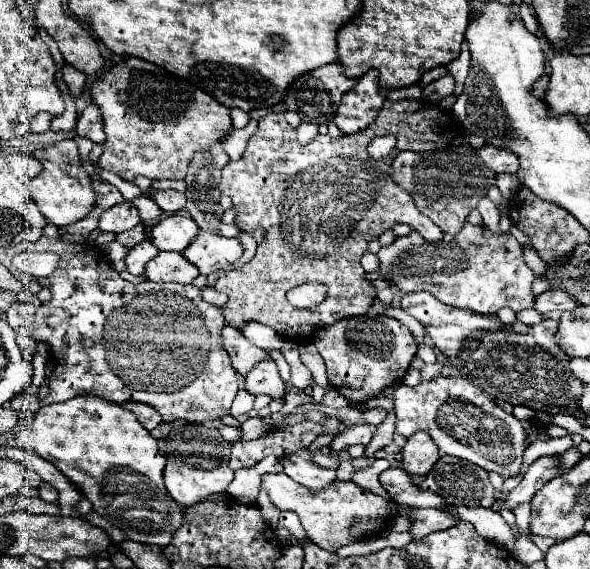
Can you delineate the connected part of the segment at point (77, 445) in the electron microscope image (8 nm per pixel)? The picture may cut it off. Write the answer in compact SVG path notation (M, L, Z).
M75 396L61 404L41 406L33 418L19 432L19 446L35 450L41 458L49 460L57 466L71 482L75 482L87 500L95 506L95 512L107 518L113 526L119 526L129 540L143 544L167 546L173 538L173 532L181 524L181 510L167 496L163 484L163 468L165 456L157 448L157 440L139 424L133 412L127 412L123 404L111 404L111 400L103 400L101 396Z

